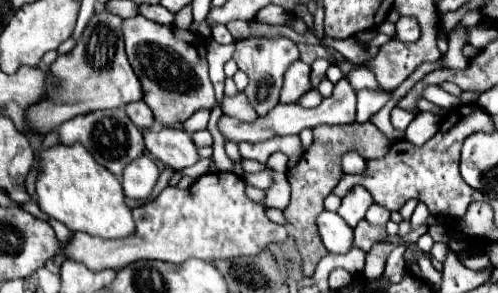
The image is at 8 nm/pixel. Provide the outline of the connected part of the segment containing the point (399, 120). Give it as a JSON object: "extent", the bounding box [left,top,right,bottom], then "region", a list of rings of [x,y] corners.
{"extent":[391,108,415,130],"region":[[[393,108],[393,112],[391,112],[391,122],[399,130],[405,130],[413,118],[415,118],[415,114],[409,110],[403,110],[403,108]]]}

